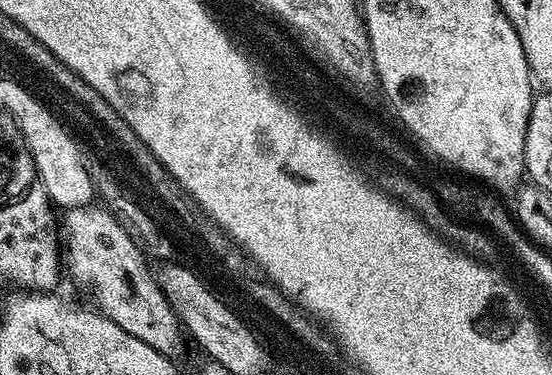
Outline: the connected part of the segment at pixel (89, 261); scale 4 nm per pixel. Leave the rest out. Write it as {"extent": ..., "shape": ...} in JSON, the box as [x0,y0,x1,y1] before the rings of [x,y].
{"extent":[61,205,181,355],"shape":[[[102,205],[73,206],[64,214],[67,215],[61,218],[61,246],[65,251],[66,273],[68,270],[73,281],[88,286],[95,297],[94,305],[106,318],[116,322],[125,332],[129,332],[129,336],[149,344],[149,348],[157,352],[174,355],[175,333],[180,333],[181,323],[169,300],[161,292],[152,267],[147,267],[147,262],[143,259],[144,251],[129,238],[128,232],[125,232],[121,224]]]}

